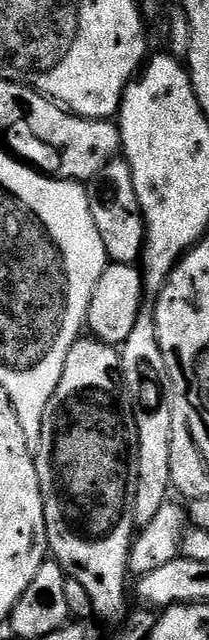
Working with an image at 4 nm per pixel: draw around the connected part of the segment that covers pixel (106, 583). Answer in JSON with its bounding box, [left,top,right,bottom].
[33,336,138,624]

